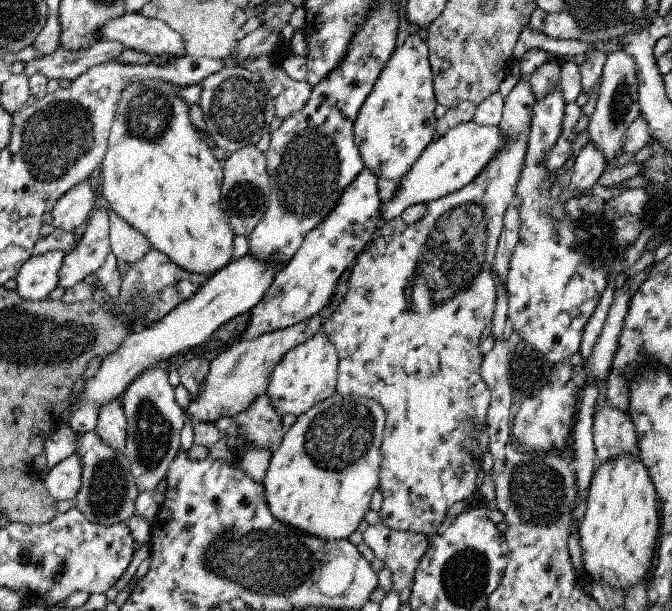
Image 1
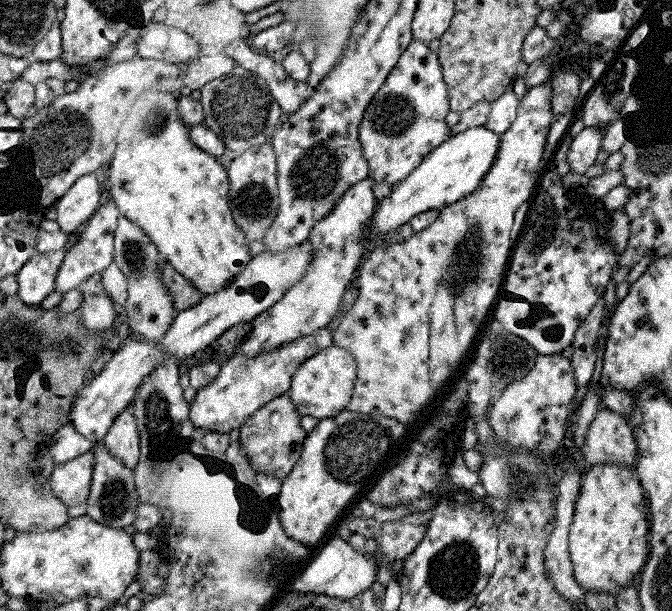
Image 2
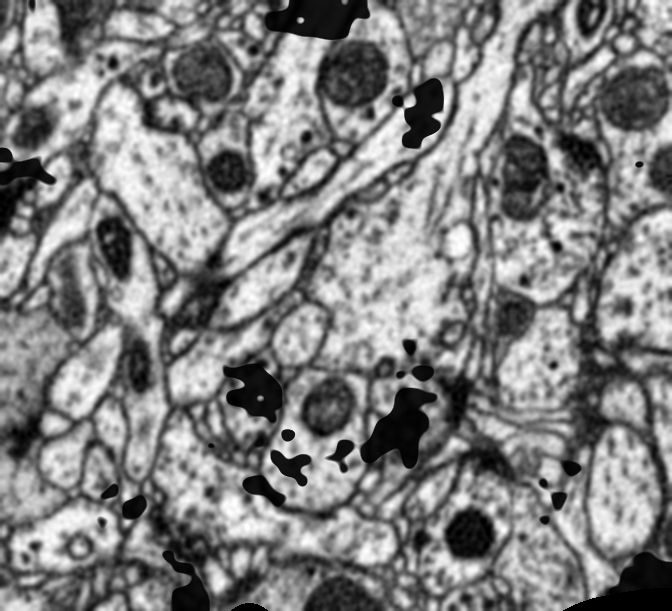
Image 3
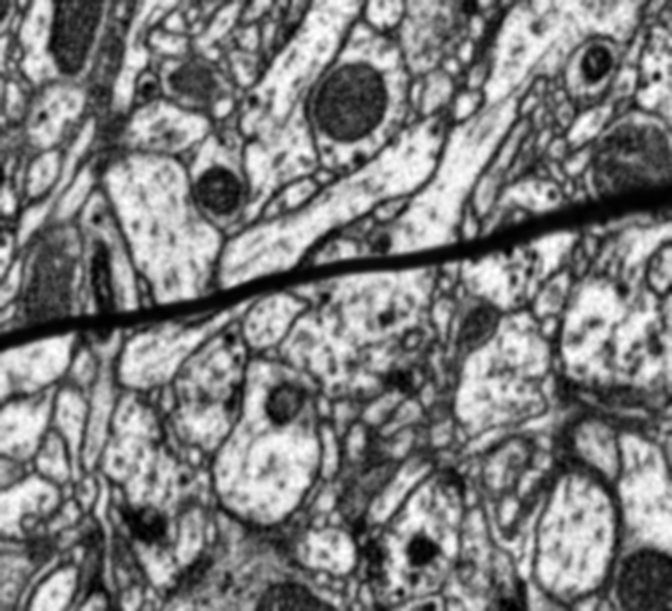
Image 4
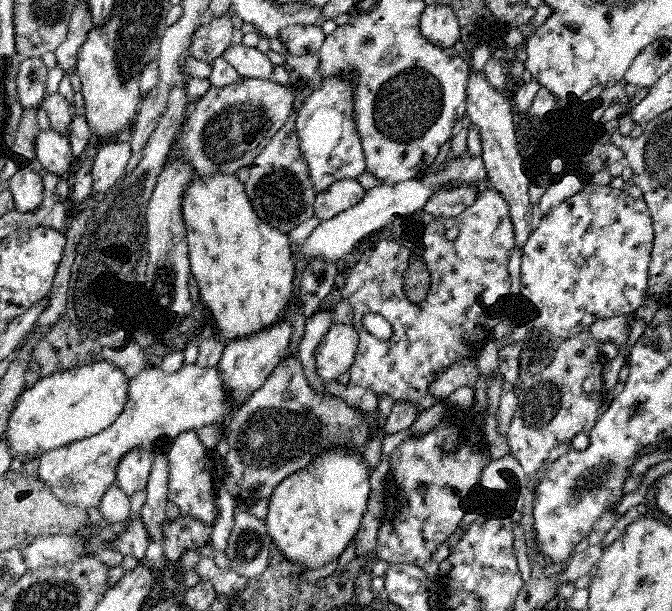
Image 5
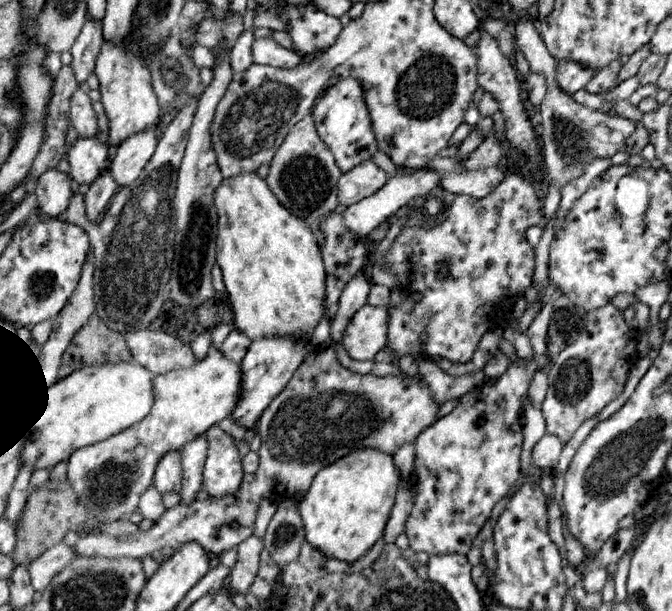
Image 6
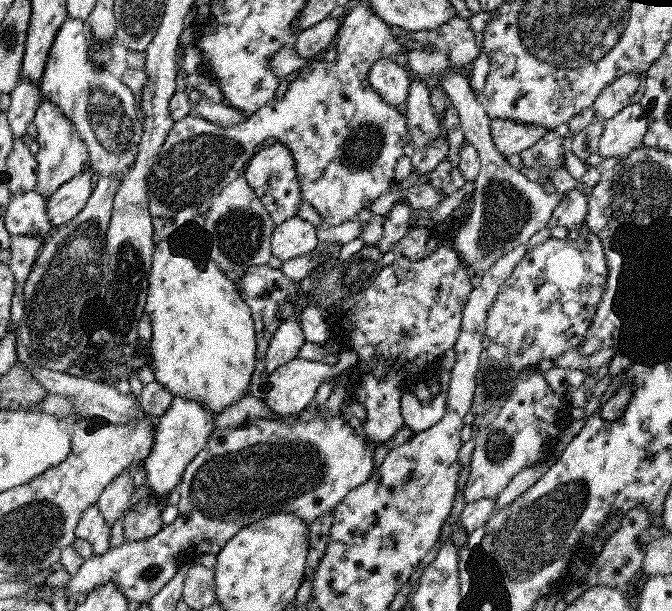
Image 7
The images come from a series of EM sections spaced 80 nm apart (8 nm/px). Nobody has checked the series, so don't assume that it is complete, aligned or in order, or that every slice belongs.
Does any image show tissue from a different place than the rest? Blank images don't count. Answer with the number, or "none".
none

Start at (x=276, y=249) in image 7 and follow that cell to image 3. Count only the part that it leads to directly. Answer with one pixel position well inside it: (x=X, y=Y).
(x=315, y=168)

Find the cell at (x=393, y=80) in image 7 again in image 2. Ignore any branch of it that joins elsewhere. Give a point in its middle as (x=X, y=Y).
(x=435, y=12)

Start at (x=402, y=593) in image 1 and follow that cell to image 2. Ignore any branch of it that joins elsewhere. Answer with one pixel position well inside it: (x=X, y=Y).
(x=397, y=540)

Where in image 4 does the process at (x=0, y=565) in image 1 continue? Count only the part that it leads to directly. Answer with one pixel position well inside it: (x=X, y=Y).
(x=0, y=513)

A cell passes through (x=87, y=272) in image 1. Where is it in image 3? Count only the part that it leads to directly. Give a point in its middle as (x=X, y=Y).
(x=69, y=225)

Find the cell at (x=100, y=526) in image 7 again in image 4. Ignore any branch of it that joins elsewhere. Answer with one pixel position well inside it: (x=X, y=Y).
(x=69, y=417)

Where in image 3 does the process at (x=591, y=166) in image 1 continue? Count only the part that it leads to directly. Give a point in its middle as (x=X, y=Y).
(x=579, y=76)

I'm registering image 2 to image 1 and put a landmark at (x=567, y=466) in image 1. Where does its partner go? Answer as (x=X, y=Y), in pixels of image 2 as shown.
(x=554, y=458)

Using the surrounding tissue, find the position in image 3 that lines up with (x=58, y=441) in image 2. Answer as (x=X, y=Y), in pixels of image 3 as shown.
(x=45, y=423)

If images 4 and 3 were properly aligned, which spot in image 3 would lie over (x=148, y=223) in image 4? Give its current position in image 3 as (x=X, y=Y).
(x=164, y=211)

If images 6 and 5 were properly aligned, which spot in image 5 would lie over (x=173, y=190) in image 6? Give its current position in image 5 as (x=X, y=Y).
(x=151, y=197)

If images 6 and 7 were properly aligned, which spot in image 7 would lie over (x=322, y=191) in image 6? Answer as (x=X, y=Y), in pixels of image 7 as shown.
(x=254, y=246)

